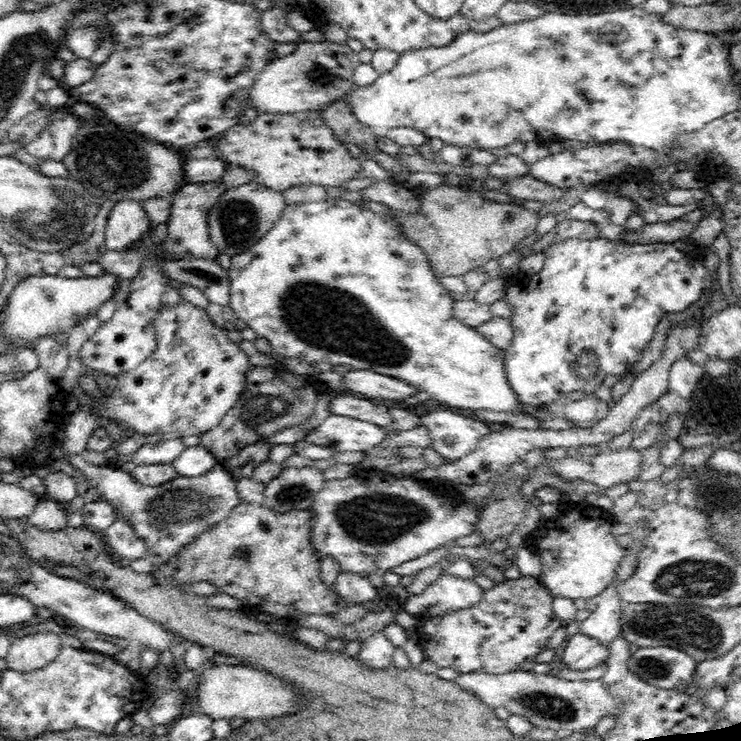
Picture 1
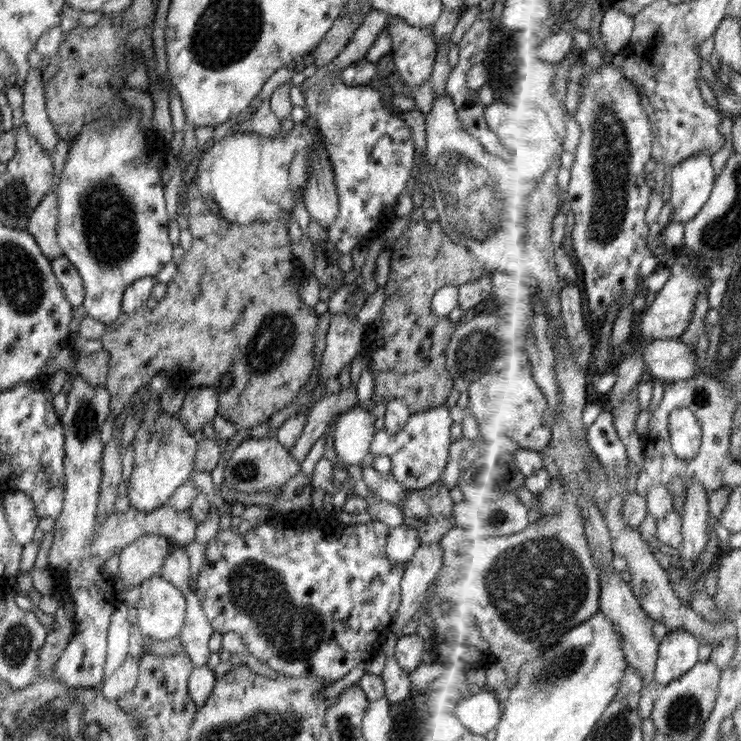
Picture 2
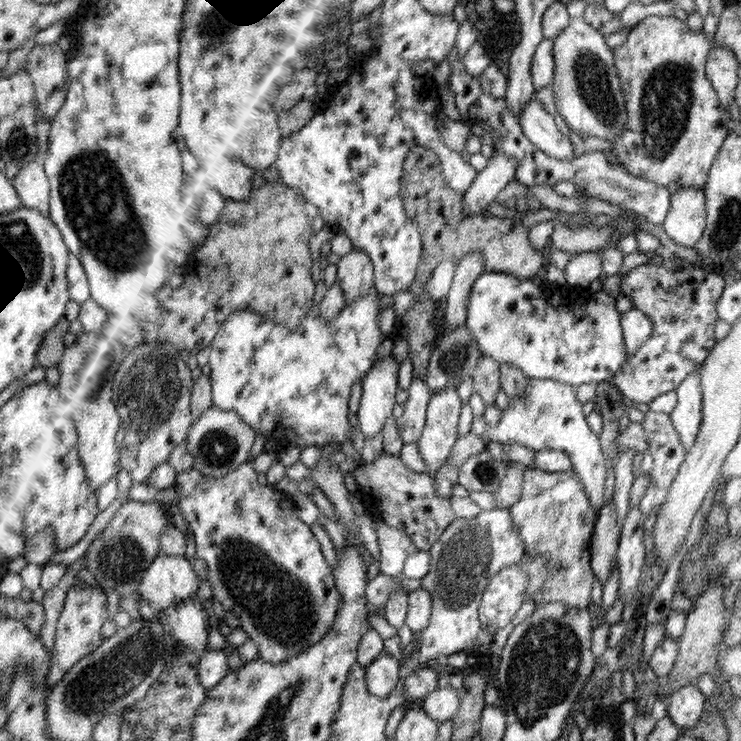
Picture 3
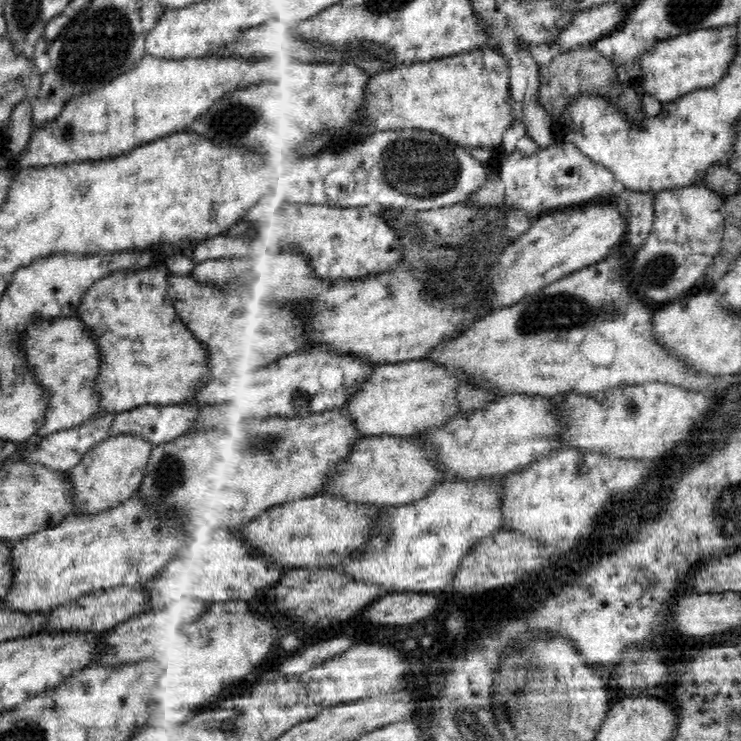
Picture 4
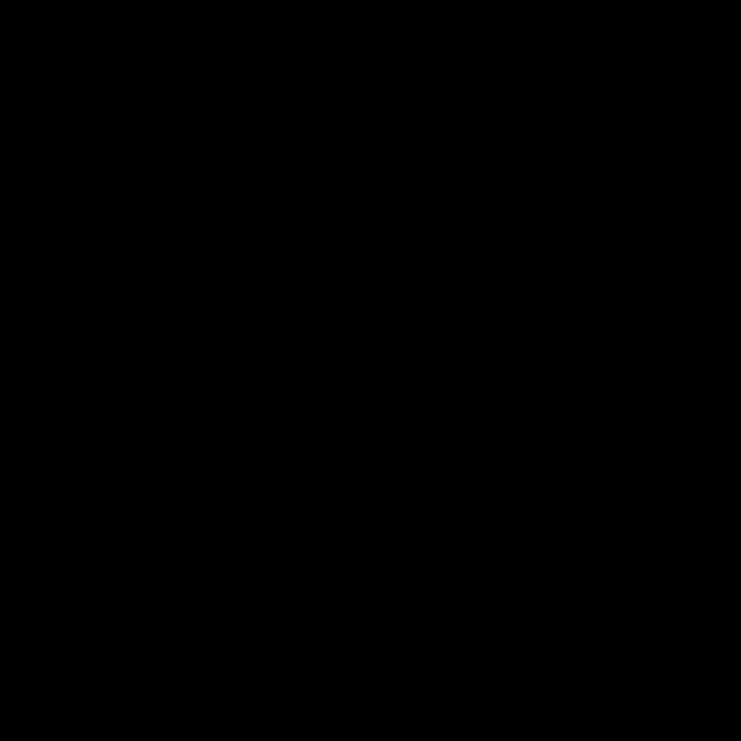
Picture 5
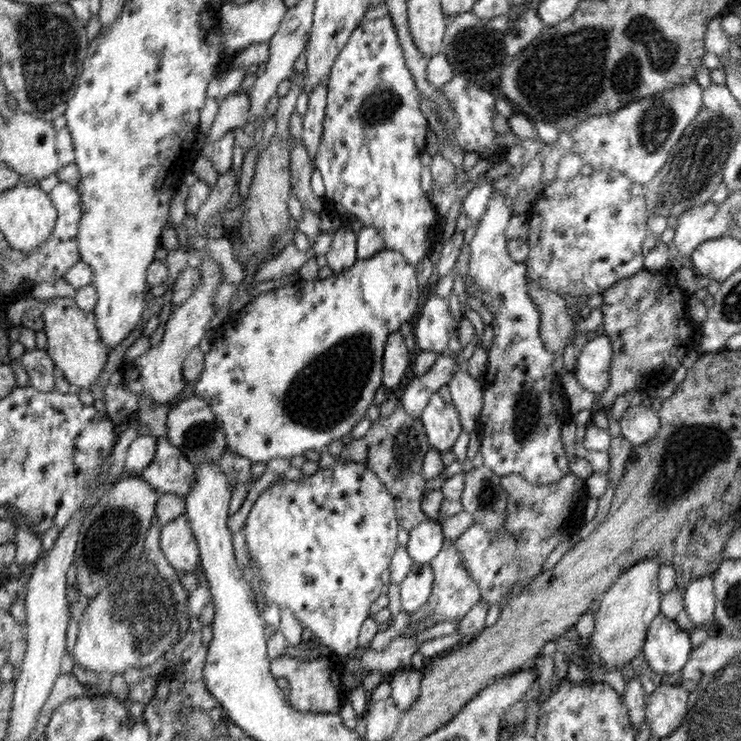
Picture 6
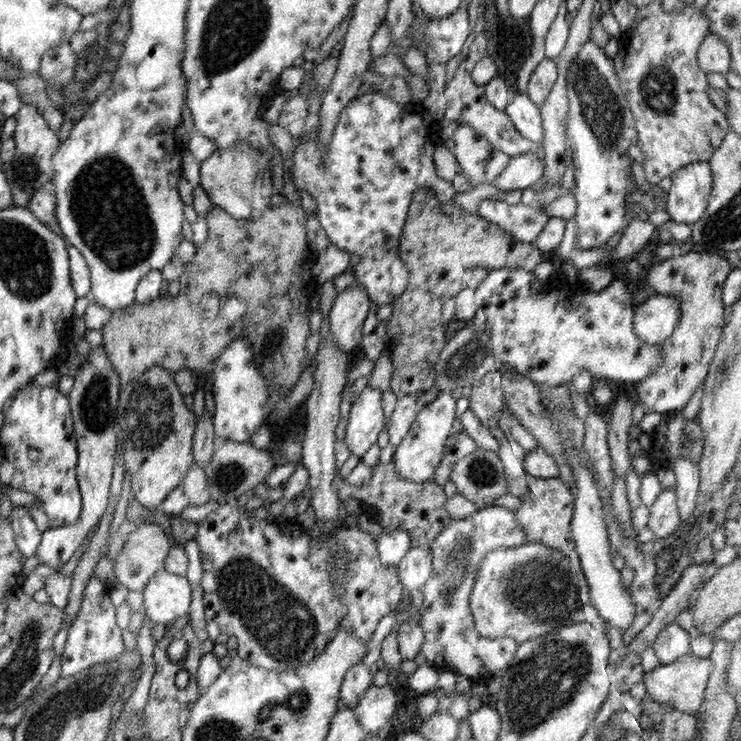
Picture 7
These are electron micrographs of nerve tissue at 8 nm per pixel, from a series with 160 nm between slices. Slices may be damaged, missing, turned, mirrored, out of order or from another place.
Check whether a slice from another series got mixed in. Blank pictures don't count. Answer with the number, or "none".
4

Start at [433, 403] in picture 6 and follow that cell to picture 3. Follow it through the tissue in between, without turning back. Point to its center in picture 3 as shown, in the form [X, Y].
[444, 412]

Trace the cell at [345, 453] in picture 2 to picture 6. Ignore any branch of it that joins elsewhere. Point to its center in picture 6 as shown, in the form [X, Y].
[397, 357]

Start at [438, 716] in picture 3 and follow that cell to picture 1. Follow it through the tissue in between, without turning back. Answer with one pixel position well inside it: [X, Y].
[51, 516]

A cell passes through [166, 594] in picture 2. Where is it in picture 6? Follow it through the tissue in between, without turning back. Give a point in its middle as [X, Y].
[177, 540]

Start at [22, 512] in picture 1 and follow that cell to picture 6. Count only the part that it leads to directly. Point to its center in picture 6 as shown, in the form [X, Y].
[383, 718]

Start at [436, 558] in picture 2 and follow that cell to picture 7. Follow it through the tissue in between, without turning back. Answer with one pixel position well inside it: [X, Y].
[415, 569]

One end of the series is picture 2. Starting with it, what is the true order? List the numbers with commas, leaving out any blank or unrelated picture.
2, 7, 3, 1, 6

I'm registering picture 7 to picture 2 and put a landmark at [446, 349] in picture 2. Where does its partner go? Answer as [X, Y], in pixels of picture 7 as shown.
[446, 350]

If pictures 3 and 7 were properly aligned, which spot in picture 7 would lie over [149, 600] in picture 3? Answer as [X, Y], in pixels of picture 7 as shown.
[153, 604]

